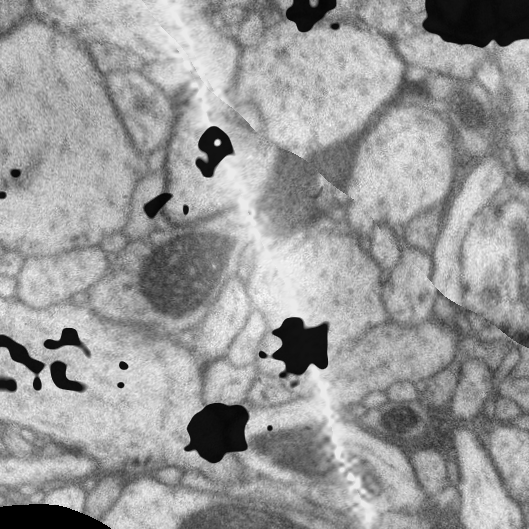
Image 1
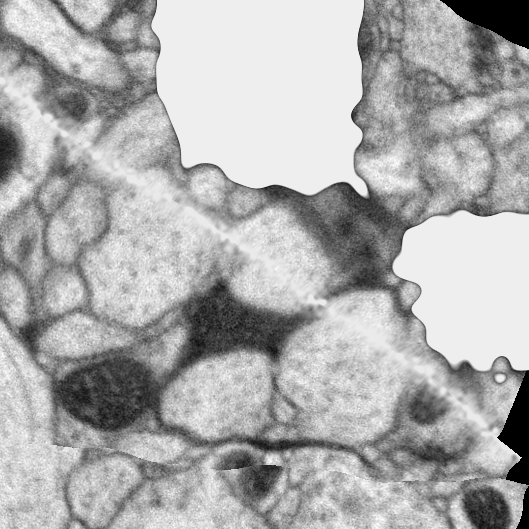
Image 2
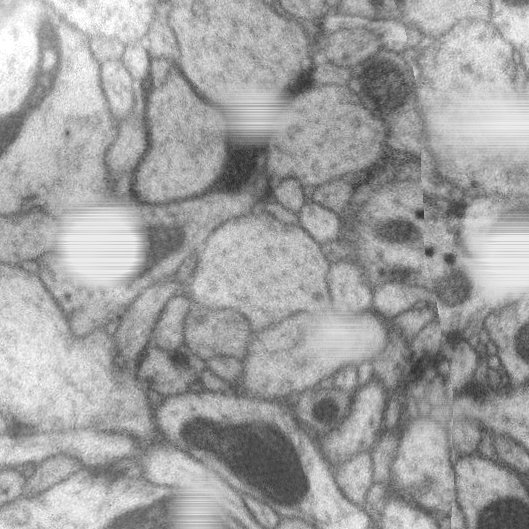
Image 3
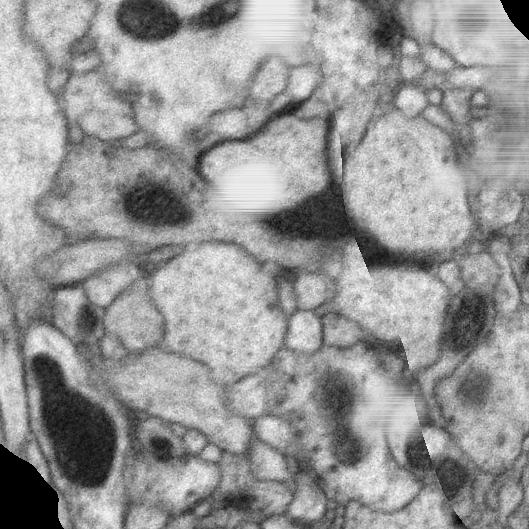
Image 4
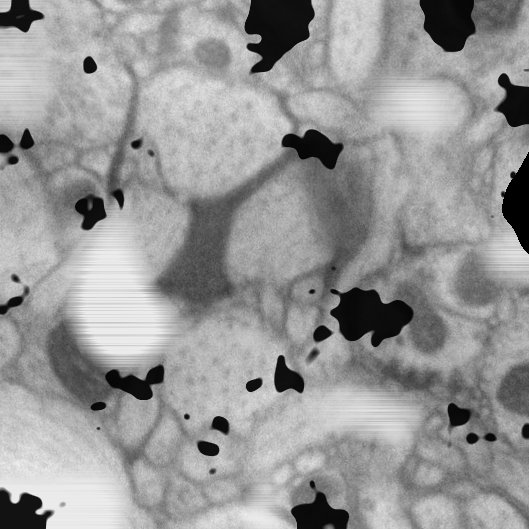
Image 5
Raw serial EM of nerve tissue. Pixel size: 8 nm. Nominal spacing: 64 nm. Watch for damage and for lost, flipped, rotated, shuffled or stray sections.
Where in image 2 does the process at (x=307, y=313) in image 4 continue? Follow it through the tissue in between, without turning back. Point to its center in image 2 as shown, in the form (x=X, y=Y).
(x=208, y=185)

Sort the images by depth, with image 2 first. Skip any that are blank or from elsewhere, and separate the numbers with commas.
2, 5, 1, 3, 4

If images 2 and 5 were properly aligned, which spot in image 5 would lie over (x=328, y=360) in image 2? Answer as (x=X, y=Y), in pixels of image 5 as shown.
(x=212, y=152)

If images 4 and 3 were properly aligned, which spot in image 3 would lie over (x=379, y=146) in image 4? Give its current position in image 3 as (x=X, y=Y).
(x=189, y=31)

